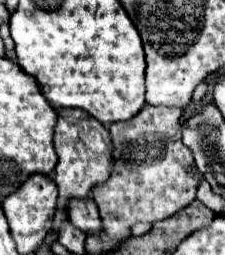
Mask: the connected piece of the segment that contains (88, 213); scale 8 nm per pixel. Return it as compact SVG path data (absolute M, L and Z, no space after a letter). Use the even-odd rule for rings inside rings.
M92 196L86 198L84 202L80 200L72 200L70 206L70 222L80 228L84 234L98 234L102 230L102 222L100 222L100 216L98 216L98 208L96 204L92 202Z

